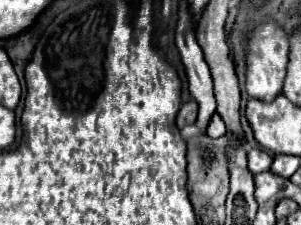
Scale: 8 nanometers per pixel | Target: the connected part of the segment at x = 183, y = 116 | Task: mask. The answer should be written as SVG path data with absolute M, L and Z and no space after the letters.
M190 99L188 103L184 103L178 111L178 117L176 117L176 125L182 129L184 125L192 125L196 123L196 117L198 117L198 103L194 99Z

